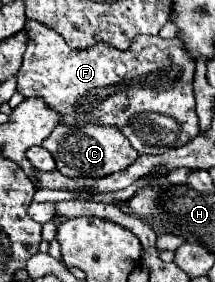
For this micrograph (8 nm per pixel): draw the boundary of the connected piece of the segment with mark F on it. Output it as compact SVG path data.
M28 20L28 46L24 52L24 62L18 76L18 92L26 98L40 96L46 104L54 106L62 112L62 122L66 124L110 124L118 126L122 134L130 140L132 148L138 154L162 154L170 148L180 148L188 144L194 136L198 136L198 116L194 110L194 58L190 52L182 48L182 40L178 38L160 38L160 36L138 36L130 46L140 46L138 50L116 50L106 44L96 44L86 52L72 50L62 36L54 30L44 28L42 24Z

